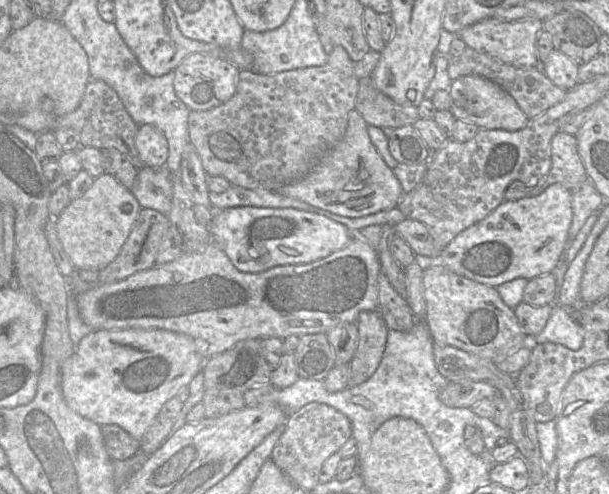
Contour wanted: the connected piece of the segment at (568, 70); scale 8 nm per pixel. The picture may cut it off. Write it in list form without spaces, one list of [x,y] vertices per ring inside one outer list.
[[[553,49],[543,64],[543,72],[556,86],[571,90],[578,82],[579,65],[557,49]]]

